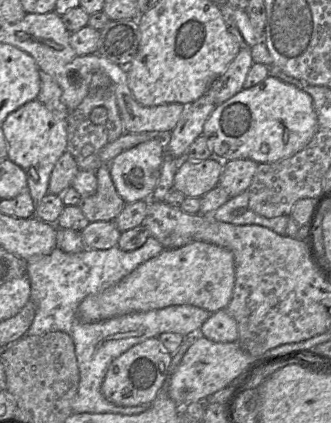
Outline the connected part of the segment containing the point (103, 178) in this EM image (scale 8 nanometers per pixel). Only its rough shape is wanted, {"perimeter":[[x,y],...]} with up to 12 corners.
{"perimeter":[[108,163],[95,174],[96,193],[78,207],[89,222],[114,221],[127,203]]}

